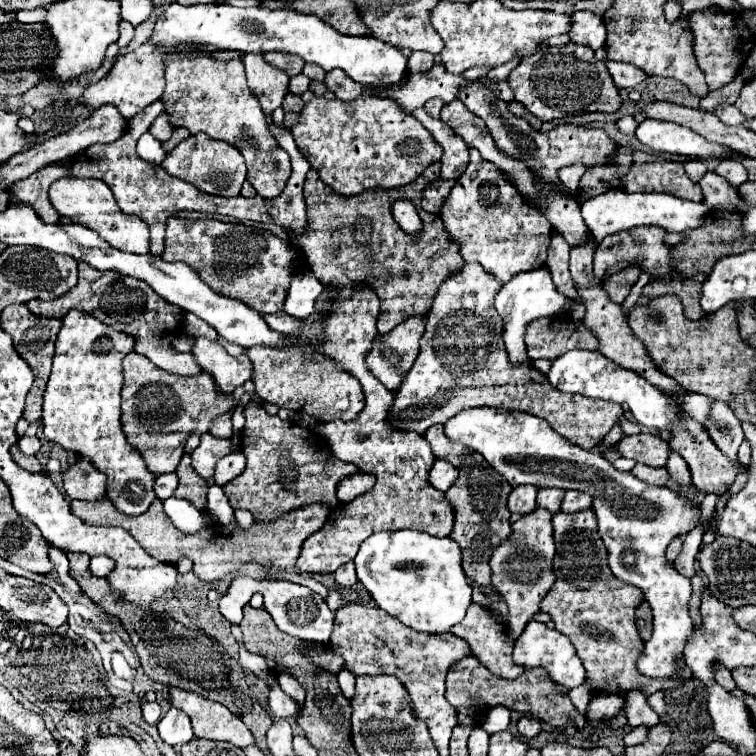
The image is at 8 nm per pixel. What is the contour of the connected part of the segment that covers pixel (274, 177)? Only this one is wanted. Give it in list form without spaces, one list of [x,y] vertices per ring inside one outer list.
[[[180,45],[166,55],[166,89],[160,97],[172,127],[186,127],[190,133],[206,133],[234,145],[246,159],[248,181],[264,199],[278,197],[292,173],[290,155],[268,133],[266,117],[250,91],[242,59],[216,61],[198,45]]]

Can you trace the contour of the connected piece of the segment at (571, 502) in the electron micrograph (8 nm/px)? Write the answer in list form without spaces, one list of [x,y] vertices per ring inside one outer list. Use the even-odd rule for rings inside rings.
[[[566,491],[564,501],[562,501],[562,511],[576,513],[580,509],[588,509],[590,505],[592,505],[592,495],[582,493],[582,491]]]

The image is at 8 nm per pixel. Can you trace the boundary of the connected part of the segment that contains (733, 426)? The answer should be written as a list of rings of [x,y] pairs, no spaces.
[[[712,401],[710,419],[706,423],[706,431],[714,445],[730,459],[736,459],[738,447],[744,441],[744,431],[740,419],[732,413],[732,409],[724,401]]]

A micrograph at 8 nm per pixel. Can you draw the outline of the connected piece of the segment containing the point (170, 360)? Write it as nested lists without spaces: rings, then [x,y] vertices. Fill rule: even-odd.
[[[78,263],[78,267],[80,281],[72,291],[68,291],[68,295],[62,295],[52,301],[30,301],[30,311],[36,315],[48,315],[56,319],[62,319],[70,309],[84,311],[102,321],[104,325],[116,327],[116,331],[130,333],[136,339],[134,351],[146,355],[160,369],[184,377],[200,373],[200,367],[196,367],[196,361],[190,353],[178,353],[172,349],[172,339],[180,335],[180,307],[174,307],[168,301],[160,299],[156,291],[152,291],[146,283],[140,283],[136,279],[112,275],[112,271],[96,271],[94,267],[88,267],[88,263]]]

